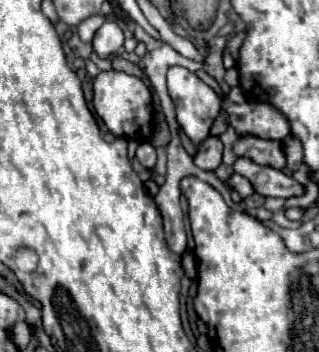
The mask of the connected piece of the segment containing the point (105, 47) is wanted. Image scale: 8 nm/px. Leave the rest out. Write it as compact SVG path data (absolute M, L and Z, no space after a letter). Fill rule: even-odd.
M106 20L94 34L92 38L92 50L100 56L100 58L110 58L114 56L124 44L124 34L118 28L116 22Z

